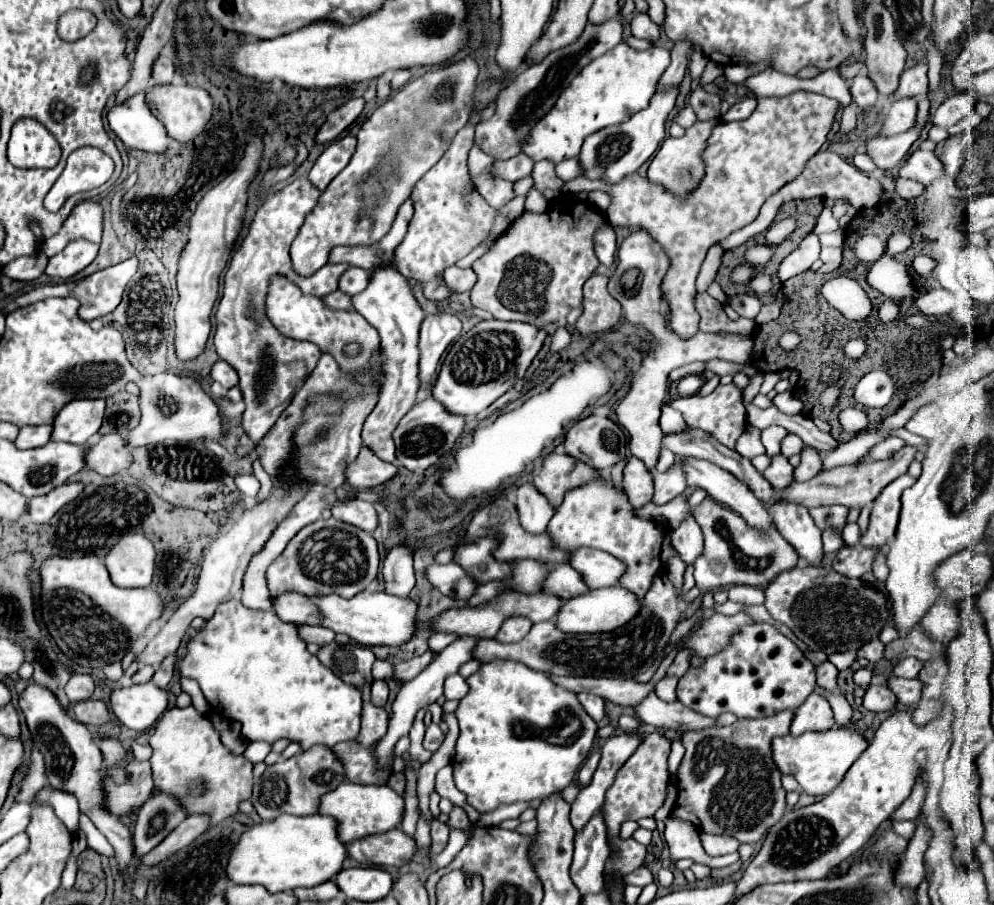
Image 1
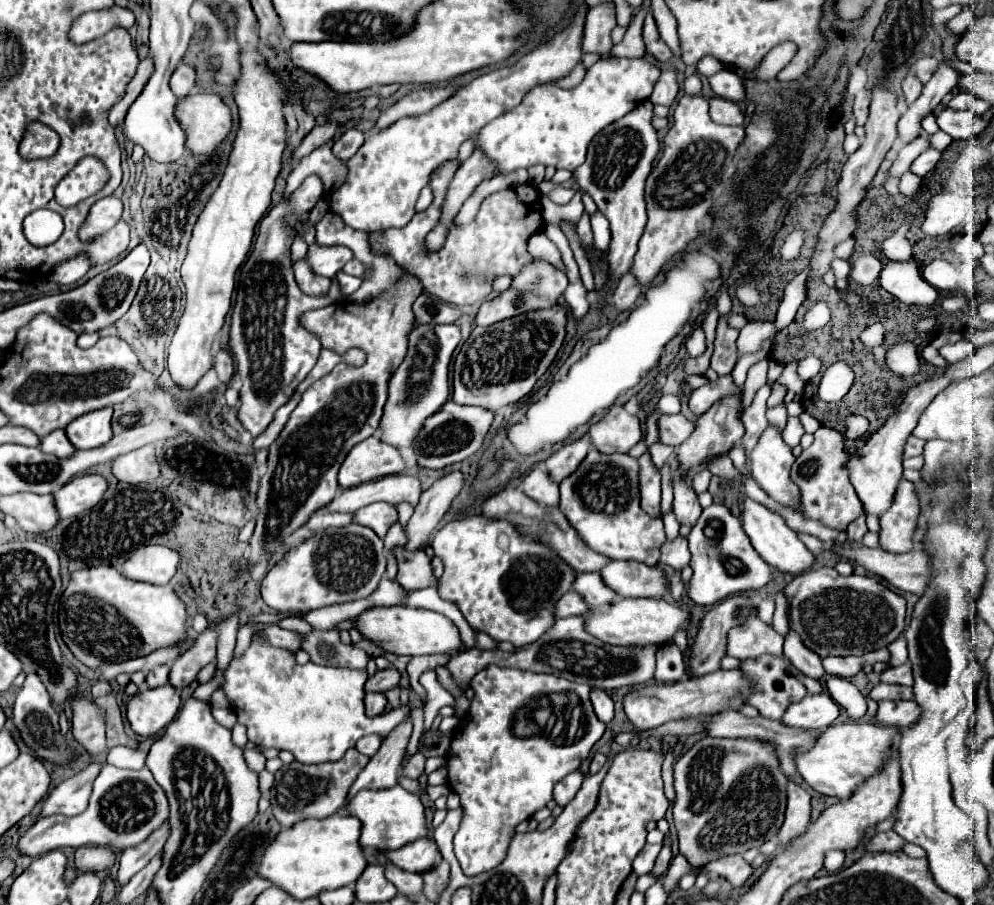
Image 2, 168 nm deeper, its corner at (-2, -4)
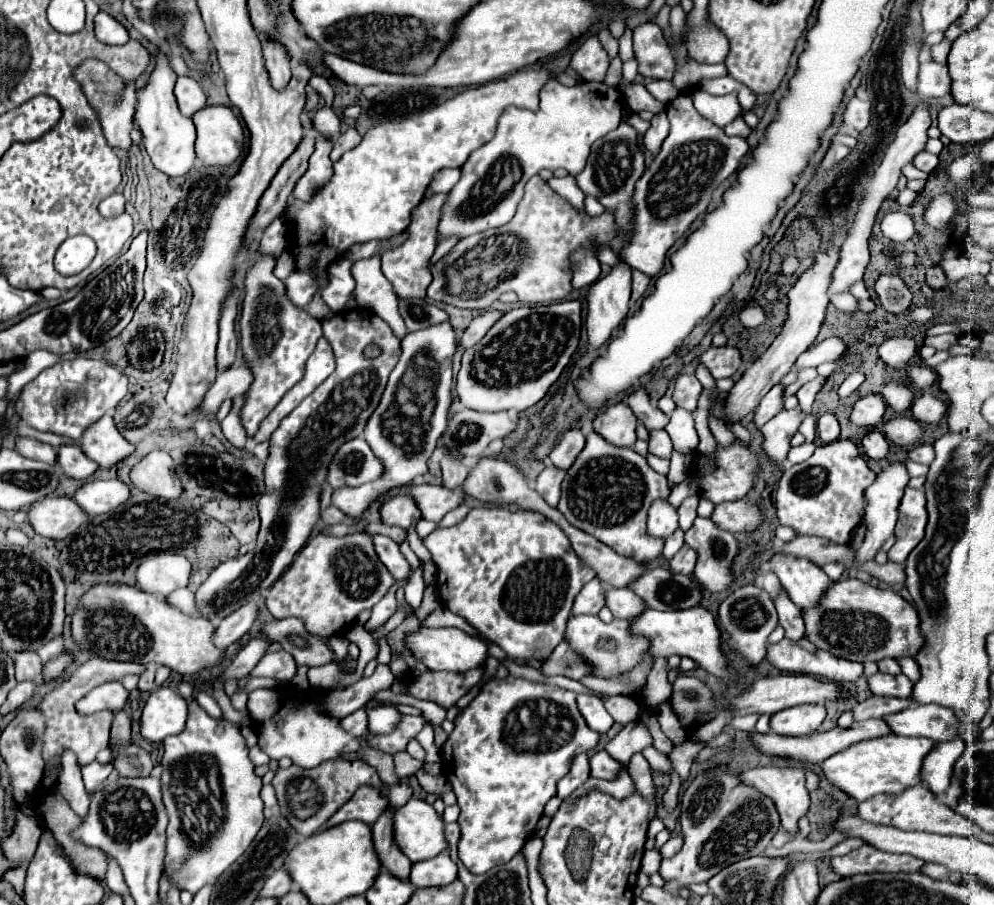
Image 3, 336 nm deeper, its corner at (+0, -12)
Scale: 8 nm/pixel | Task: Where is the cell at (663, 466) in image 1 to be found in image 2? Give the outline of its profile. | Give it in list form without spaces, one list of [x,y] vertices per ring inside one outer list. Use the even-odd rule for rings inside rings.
[[[655,442],[655,444],[649,446],[651,458],[653,458],[653,462],[657,464],[657,468],[661,468],[661,466],[665,464],[665,460],[669,460],[669,456],[673,454],[673,450],[675,450],[675,448],[671,448],[671,446],[663,444],[663,442]]]

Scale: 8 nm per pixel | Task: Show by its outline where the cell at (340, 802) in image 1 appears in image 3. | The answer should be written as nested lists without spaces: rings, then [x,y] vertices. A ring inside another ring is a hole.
[[[409,798],[405,806],[393,808],[393,840],[395,846],[411,860],[427,860],[447,848],[443,834],[443,818],[421,798]]]

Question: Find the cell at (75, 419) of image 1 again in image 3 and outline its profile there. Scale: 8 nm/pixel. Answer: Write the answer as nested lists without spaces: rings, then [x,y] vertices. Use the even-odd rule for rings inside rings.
[[[111,416],[99,418],[81,436],[81,450],[101,468],[109,468],[133,452],[133,446],[117,432]]]

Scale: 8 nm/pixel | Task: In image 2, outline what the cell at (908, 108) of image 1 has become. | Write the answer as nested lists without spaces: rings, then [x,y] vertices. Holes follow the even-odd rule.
[[[909,72],[909,74],[903,78],[903,94],[905,94],[905,102],[907,102],[907,104],[915,102],[915,100],[919,98],[921,88],[923,88],[921,80],[917,80],[917,76]]]

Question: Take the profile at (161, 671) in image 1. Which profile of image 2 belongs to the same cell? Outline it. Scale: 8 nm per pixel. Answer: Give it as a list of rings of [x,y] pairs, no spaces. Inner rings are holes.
[[[213,624],[203,634],[199,634],[195,644],[187,652],[183,652],[175,660],[175,664],[169,672],[169,682],[177,690],[183,690],[185,686],[189,686],[197,678],[197,672],[215,660],[217,638],[219,638],[219,632],[217,632],[217,626]]]

